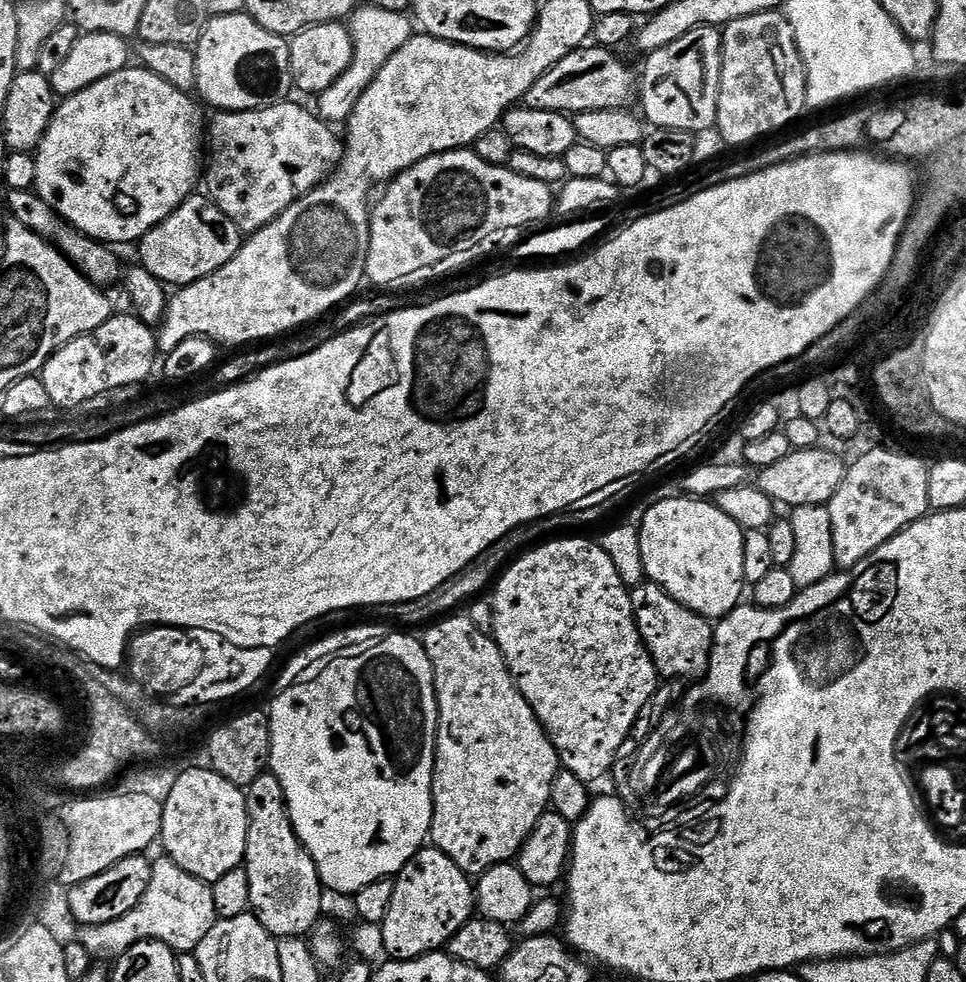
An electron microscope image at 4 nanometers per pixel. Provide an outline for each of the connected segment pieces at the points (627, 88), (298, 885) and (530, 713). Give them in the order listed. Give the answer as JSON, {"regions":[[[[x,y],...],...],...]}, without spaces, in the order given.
{"regions":[[[[585,46],[566,54],[562,62],[558,62],[549,72],[544,72],[534,86],[524,95],[523,103],[530,108],[538,110],[550,110],[551,112],[562,112],[565,114],[575,114],[586,110],[614,110],[615,108],[628,108],[633,103],[638,92],[638,76],[628,69],[628,64],[624,60],[616,57],[617,53],[610,48],[599,46]]],[[[265,770],[254,782],[249,784],[244,797],[248,811],[248,837],[246,838],[246,854],[242,867],[250,878],[251,913],[270,930],[270,934],[277,938],[307,937],[312,929],[320,923],[324,908],[326,889],[320,882],[320,875],[310,858],[308,851],[296,836],[294,826],[290,822],[288,803],[282,794],[282,782],[272,776],[271,771]]],[[[452,614],[447,618],[437,619],[425,632],[428,633],[422,636],[422,643],[432,663],[432,673],[436,683],[436,705],[438,706],[436,761],[432,775],[432,831],[430,840],[439,852],[451,858],[454,866],[458,866],[468,873],[469,877],[478,878],[486,870],[490,870],[499,864],[515,861],[519,857],[520,847],[526,842],[526,838],[534,830],[534,826],[538,826],[538,818],[542,818],[542,814],[549,811],[552,803],[554,778],[561,772],[562,765],[556,747],[550,742],[550,738],[544,732],[544,727],[538,722],[530,702],[526,702],[526,698],[522,698],[518,686],[513,682],[510,670],[504,661],[504,655],[500,652],[500,648],[496,645],[492,636],[482,634],[478,627],[474,626],[468,620],[467,615],[464,614]]]]}

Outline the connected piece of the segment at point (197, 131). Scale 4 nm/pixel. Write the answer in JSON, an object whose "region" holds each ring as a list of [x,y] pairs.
{"region":[[[143,66],[123,68],[118,74],[110,74],[110,78],[102,78],[102,82],[94,82],[94,86],[61,99],[56,113],[52,115],[50,126],[34,153],[36,158],[34,191],[42,198],[42,202],[46,202],[46,206],[53,208],[66,223],[80,232],[85,232],[90,238],[109,246],[128,244],[131,240],[132,243],[139,242],[149,230],[158,226],[158,222],[162,222],[170,213],[178,210],[178,206],[182,206],[182,202],[197,191],[196,183],[199,180],[201,183],[202,153],[206,148],[206,116],[204,120],[203,114],[200,113],[201,105],[199,103],[196,105],[192,99],[193,97],[189,93],[174,90],[174,86],[170,86],[170,82],[162,82],[162,78],[158,78],[158,74],[150,74]]]}

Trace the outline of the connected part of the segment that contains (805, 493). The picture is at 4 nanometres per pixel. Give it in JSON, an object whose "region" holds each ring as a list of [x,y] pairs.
{"region":[[[825,446],[797,448],[786,454],[786,458],[774,462],[774,466],[759,469],[755,487],[760,488],[772,499],[773,505],[785,504],[788,510],[802,506],[827,506],[834,498],[834,490],[842,486],[846,460]]]}

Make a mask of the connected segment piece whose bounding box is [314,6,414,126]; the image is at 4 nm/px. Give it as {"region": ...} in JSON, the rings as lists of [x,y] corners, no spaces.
{"region":[[[371,6],[357,7],[346,27],[354,41],[352,64],[346,74],[338,78],[338,82],[330,85],[325,92],[319,93],[317,100],[320,101],[314,104],[320,119],[333,126],[343,125],[351,118],[354,106],[358,106],[358,98],[366,94],[366,86],[370,86],[370,82],[378,78],[378,70],[382,70],[382,66],[386,66],[392,55],[402,50],[402,46],[406,46],[406,42],[414,34],[413,21],[407,15],[394,14],[391,10],[378,10]]]}

